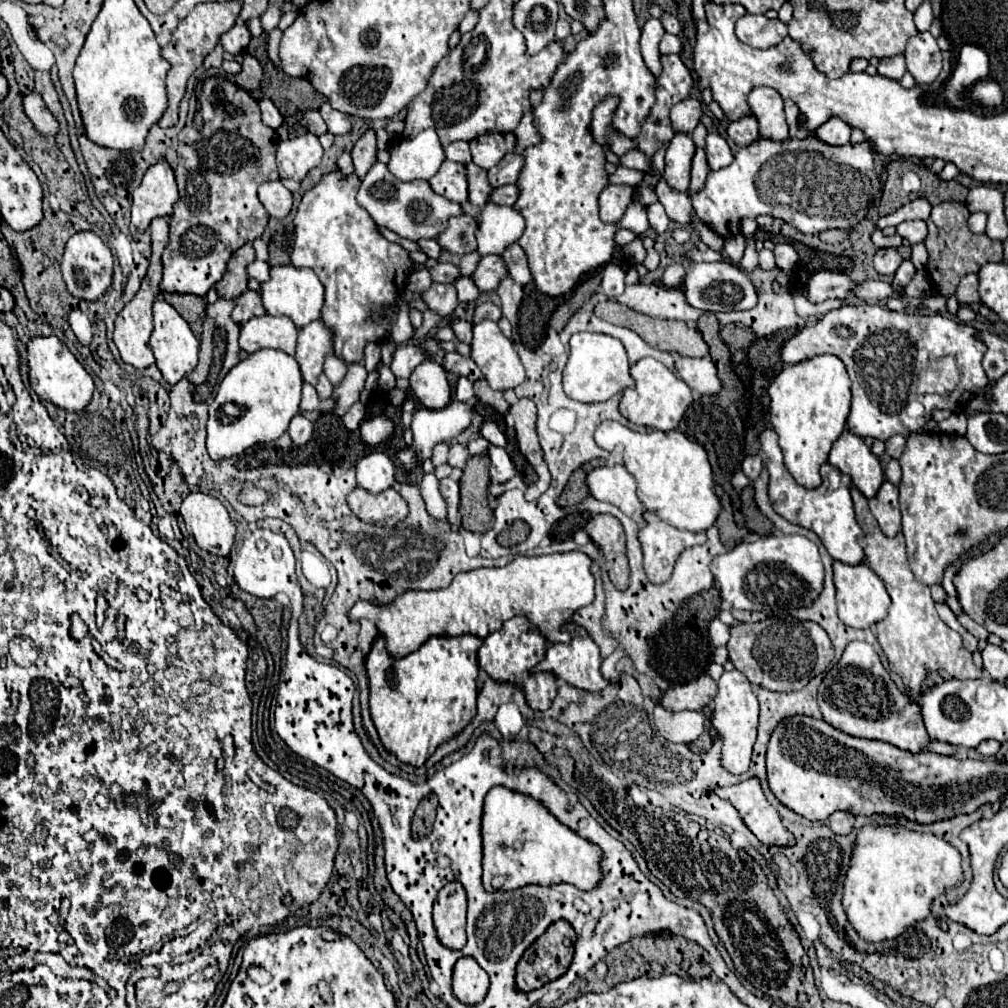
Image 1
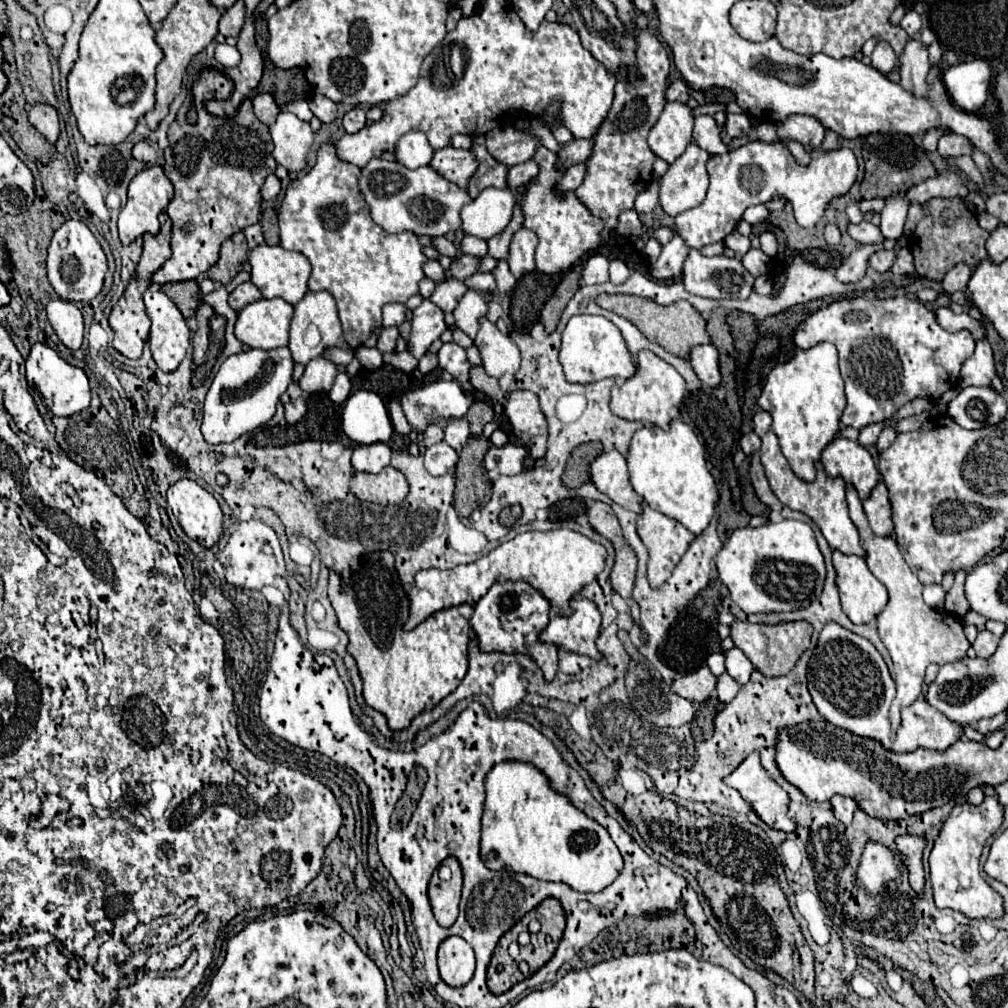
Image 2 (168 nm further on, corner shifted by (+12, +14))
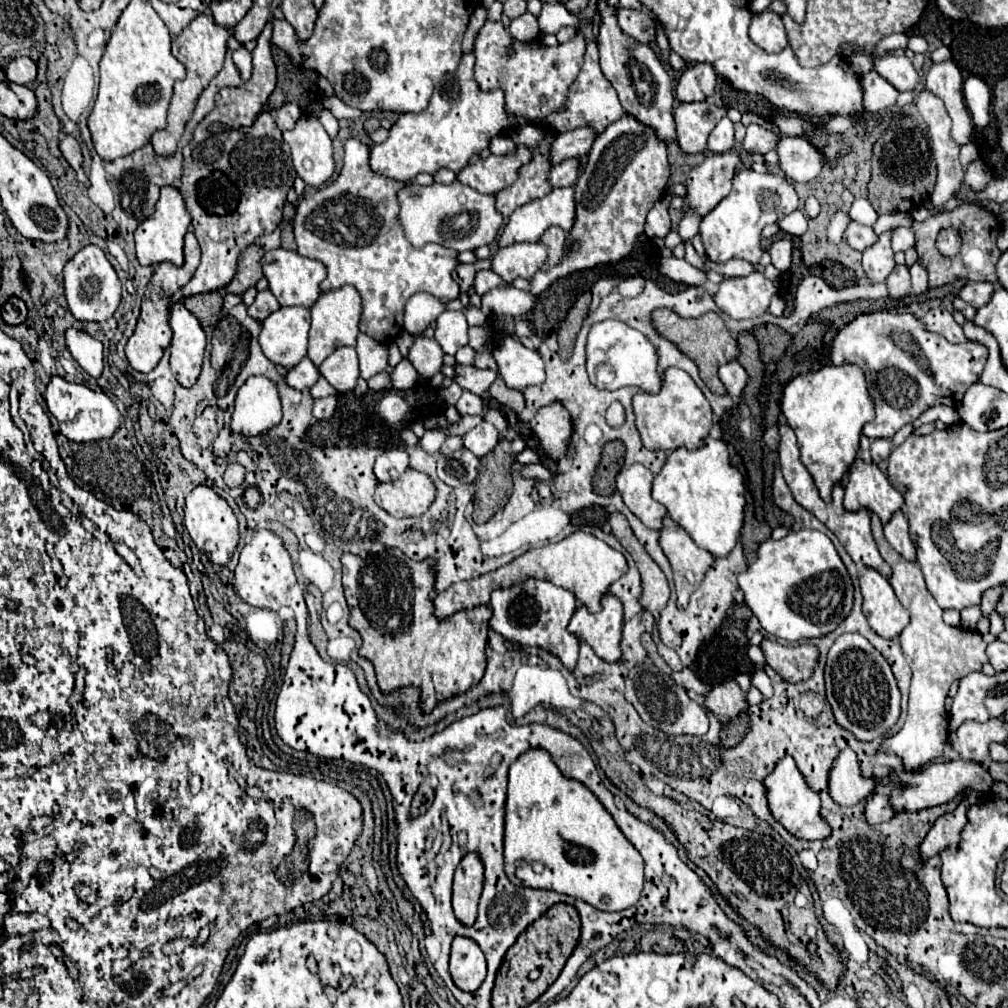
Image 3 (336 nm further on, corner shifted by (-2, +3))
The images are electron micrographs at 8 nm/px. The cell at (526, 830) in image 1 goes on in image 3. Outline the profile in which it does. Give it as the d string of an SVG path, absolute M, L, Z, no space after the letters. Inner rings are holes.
M541 748L527 750L509 768L503 842L505 842L505 874L515 886L555 890L585 900L587 904L605 912L625 910L639 900L643 888L641 854L615 826L611 814L601 806L595 794L587 790L583 784L565 778L553 764L551 756Z

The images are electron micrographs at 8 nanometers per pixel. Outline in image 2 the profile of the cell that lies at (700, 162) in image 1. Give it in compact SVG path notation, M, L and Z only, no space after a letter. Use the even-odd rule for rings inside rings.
M689 143L685 153L671 163L669 171L661 179L659 203L667 215L679 215L691 207L697 207L707 193L707 161L709 153L697 143Z

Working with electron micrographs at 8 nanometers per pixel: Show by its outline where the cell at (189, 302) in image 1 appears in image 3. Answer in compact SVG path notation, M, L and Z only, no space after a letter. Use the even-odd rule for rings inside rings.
M203 292L183 300L185 308L201 322L203 328L213 328L221 318L223 298L219 292Z

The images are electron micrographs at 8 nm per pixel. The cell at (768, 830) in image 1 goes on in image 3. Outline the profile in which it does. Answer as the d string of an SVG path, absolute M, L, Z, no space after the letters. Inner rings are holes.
M785 756L777 762L775 770L765 778L765 790L767 790L767 802L773 818L795 838L803 840L823 840L831 834L829 824L819 814L819 796L807 788L803 776L799 774L795 762L791 756Z

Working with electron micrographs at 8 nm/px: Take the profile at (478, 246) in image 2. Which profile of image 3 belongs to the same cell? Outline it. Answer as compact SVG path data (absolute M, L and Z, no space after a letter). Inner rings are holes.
M555 188L551 190L545 198L533 200L521 208L517 208L511 218L509 224L503 228L501 236L499 236L499 248L507 248L515 242L537 242L539 236L549 228L549 226L559 226L565 232L569 232L575 224L575 190L569 188Z

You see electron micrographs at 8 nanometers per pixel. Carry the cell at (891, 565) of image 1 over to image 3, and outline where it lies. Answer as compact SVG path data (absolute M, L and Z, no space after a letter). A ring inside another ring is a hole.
M873 512L869 516L871 516L871 532L875 538L875 544L883 560L893 570L889 584L893 586L901 604L911 614L911 622L899 634L903 654L913 672L911 692L909 692L909 712L907 712L903 728L895 736L883 740L881 748L885 752L895 752L897 756L903 758L905 768L915 770L931 762L933 758L943 756L943 748L947 744L947 730L949 730L949 720L947 720L947 710L945 710L945 698L947 698L949 684L953 680L961 680L969 672L981 670L981 666L987 662L987 654L985 654L987 644L983 642L979 632L965 630L965 628L951 628L943 622L941 618L943 610L939 608L935 598L929 594L923 574L919 570L919 564L909 562L901 554L897 554L883 536L883 524L879 516L875 516Z

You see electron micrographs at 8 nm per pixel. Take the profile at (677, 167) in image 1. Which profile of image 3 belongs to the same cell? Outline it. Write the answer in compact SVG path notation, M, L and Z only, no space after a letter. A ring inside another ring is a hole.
M707 102L679 104L673 112L677 126L677 144L683 154L695 156L705 152L707 138L715 124L725 116L723 108Z

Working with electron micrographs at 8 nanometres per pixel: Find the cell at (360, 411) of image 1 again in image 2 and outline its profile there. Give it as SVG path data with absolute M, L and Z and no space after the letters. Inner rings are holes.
M341 371L329 391L329 397L333 403L343 403L349 397L349 393L351 393L351 379L345 371Z

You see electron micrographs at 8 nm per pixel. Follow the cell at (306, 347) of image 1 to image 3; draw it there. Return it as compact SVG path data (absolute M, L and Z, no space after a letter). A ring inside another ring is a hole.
M343 286L339 290L331 290L319 296L319 300L311 306L311 330L309 330L309 360L319 366L335 348L355 346L355 338L359 334L359 316L361 316L361 298L359 292L351 286Z

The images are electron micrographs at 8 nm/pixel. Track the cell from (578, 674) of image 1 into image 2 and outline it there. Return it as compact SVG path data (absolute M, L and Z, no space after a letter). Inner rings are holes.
M575 597L571 607L575 609L571 617L553 615L549 627L541 633L541 641L551 641L567 651L599 659L601 653L595 647L595 639L601 629L601 611L593 601L583 597Z

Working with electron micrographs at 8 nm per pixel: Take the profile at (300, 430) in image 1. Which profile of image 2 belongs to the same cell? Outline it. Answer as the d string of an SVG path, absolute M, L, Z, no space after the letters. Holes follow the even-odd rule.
M303 397L287 403L287 405L285 405L287 423L297 423L297 421L305 415L305 411L307 411L307 405L305 405L305 399L303 399Z

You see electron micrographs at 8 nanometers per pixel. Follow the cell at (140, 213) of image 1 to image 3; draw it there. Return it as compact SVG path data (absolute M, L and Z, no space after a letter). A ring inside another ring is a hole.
M173 186L163 188L163 192L155 204L155 212L147 220L143 220L135 230L137 260L141 264L159 264L163 260L169 260L175 266L181 266L183 264L183 236L185 236L189 224L191 224L191 216L185 208L185 200L183 200L181 192Z

